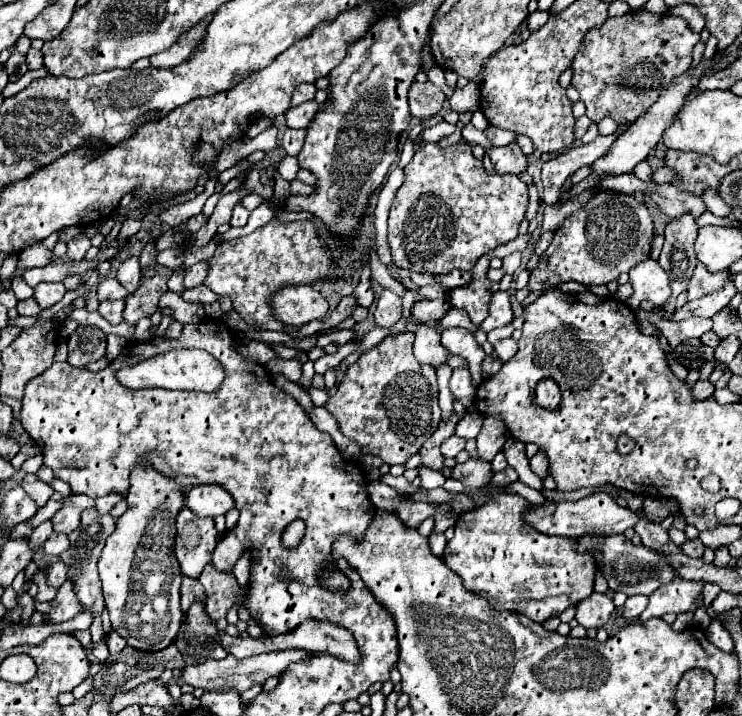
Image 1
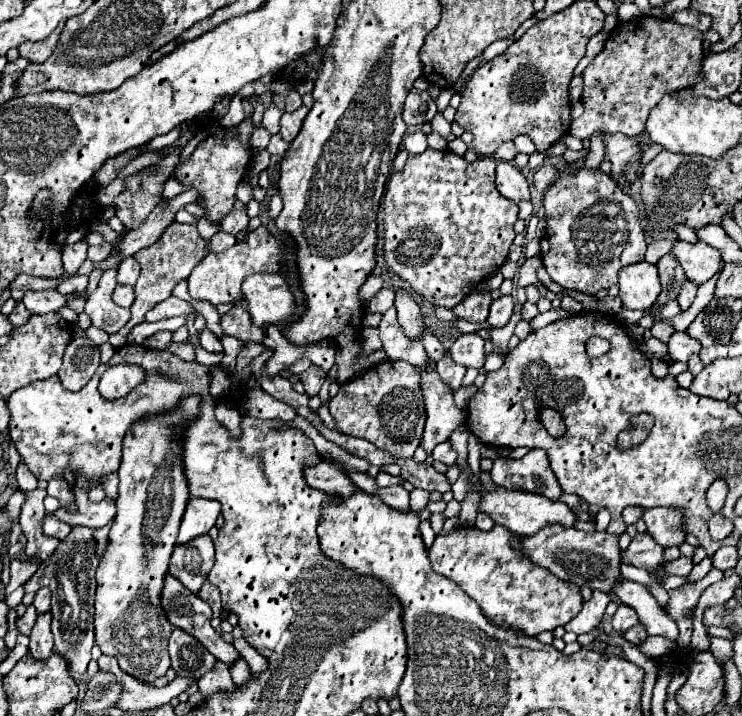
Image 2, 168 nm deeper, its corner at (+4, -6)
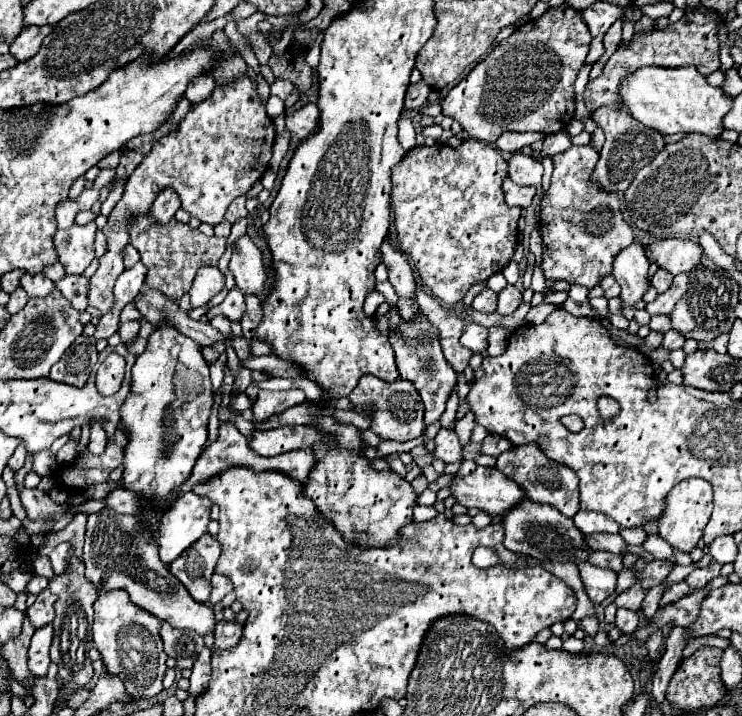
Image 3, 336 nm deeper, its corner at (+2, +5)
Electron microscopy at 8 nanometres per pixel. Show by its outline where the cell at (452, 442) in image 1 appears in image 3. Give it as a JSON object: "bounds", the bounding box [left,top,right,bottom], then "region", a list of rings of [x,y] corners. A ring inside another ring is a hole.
{"bounds":[435,429,461,463],"region":[[[441,429],[435,437],[435,457],[445,461],[445,463],[455,463],[461,461],[461,443],[455,431],[451,429]]]}

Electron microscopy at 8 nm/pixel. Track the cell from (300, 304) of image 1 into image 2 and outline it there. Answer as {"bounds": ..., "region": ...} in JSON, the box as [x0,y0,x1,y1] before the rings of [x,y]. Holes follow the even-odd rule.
{"bounds":[243,274,295,328],"region":[[[255,274],[243,282],[245,302],[253,324],[265,328],[269,324],[281,324],[295,316],[295,296],[291,294],[283,276]]]}

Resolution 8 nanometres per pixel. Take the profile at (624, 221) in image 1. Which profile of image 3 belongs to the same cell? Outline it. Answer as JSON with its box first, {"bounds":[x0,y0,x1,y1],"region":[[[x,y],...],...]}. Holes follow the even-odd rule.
{"bounds":[541,147,633,289],"region":[[[571,147],[553,157],[553,179],[541,201],[541,235],[543,235],[543,275],[545,279],[579,283],[587,289],[613,271],[615,255],[633,243],[633,229],[621,215],[621,199],[617,193],[605,193],[589,183],[599,153],[585,147]],[[597,213],[595,223],[585,225],[585,217]]]}

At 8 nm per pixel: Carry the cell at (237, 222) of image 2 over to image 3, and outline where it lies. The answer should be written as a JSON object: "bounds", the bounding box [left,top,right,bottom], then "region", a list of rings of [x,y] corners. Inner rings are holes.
{"bounds":[225,195,247,223],"region":[[[241,195],[241,197],[237,197],[237,199],[235,199],[235,201],[229,205],[229,209],[227,209],[227,213],[225,213],[225,219],[227,219],[229,223],[235,223],[237,219],[247,217],[245,201],[247,201],[247,197],[245,197],[245,195]]]}

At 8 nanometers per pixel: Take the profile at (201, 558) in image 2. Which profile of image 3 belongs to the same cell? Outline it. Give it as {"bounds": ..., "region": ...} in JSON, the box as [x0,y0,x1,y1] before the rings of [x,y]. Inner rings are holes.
{"bounds":[169,533,219,603],"region":[[[205,533],[189,549],[185,549],[185,553],[181,553],[181,557],[177,557],[177,561],[173,561],[169,567],[169,571],[185,585],[185,589],[197,603],[209,601],[211,575],[219,553],[219,543],[209,533]]]}

